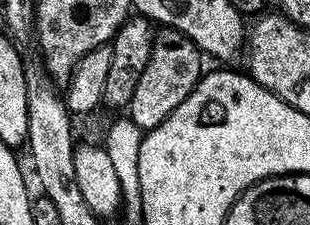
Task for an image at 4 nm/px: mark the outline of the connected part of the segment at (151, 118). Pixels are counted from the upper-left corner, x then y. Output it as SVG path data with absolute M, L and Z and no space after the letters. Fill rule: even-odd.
M164 26L151 44L149 61L141 78L137 80L137 89L133 89L133 101L129 108L133 125L137 125L145 133L161 125L161 121L165 121L165 117L169 117L169 113L173 113L173 109L177 109L177 105L181 105L181 101L185 101L185 97L193 93L205 74L203 62L205 56L192 39L185 37L185 33Z

